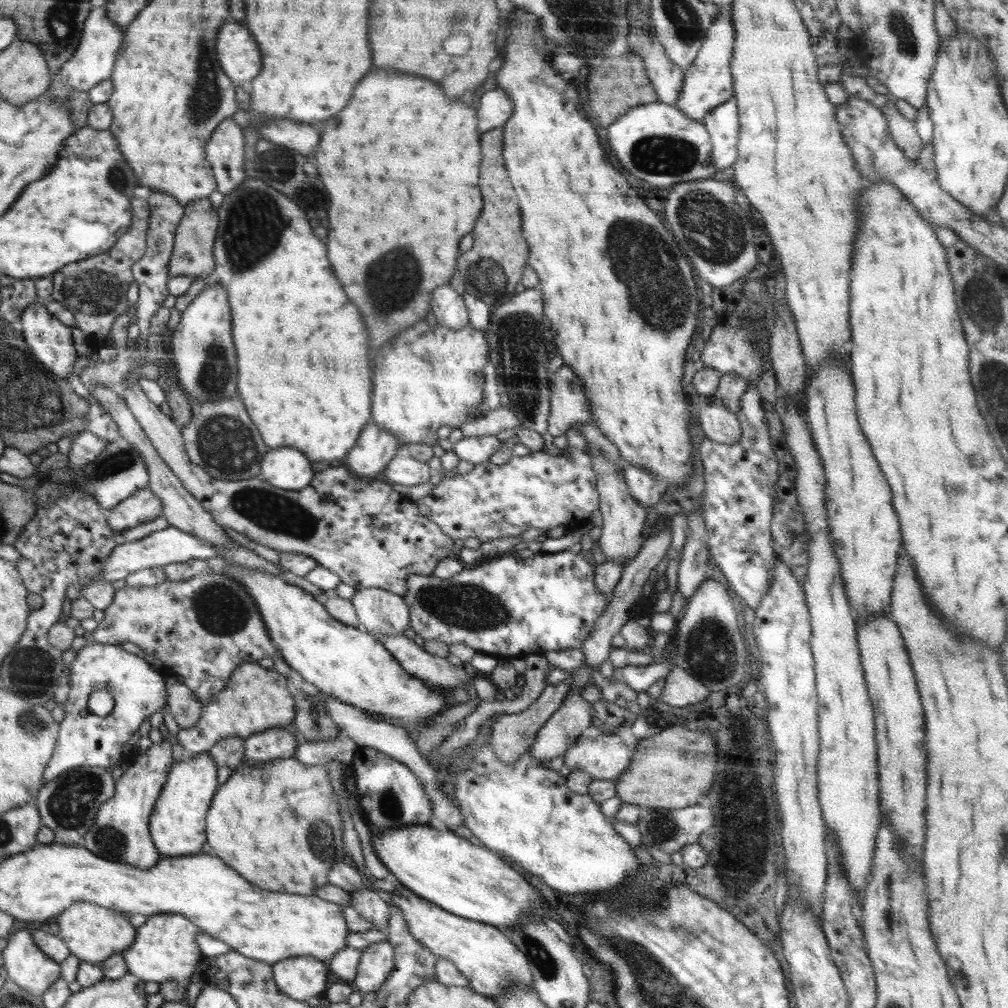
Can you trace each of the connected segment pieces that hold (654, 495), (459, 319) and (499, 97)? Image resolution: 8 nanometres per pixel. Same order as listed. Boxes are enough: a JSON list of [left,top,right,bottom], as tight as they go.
[[624,466,667,509],[431,284,469,330],[476,89,512,134]]

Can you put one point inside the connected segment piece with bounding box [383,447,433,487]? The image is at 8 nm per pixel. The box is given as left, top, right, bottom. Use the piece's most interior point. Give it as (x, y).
(404, 470)

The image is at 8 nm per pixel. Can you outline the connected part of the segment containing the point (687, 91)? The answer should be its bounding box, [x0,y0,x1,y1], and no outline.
[675,6,735,123]

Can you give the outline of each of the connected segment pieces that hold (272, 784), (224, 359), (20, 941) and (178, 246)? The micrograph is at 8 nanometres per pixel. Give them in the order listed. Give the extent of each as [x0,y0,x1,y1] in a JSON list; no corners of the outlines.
[[205,757,345,896],[171,283,237,402],[2,924,61,995],[168,197,219,277]]

